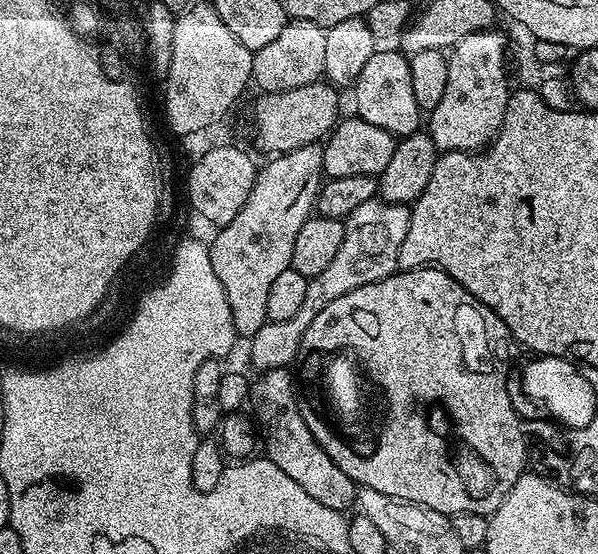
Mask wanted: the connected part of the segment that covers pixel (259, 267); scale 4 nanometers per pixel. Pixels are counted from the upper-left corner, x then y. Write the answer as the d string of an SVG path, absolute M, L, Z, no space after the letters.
M310 143L301 149L293 149L292 151L284 151L276 154L267 164L260 166L255 173L253 181L253 189L249 189L249 197L245 197L245 205L241 205L241 209L237 212L237 217L233 217L233 221L229 221L229 225L218 228L214 233L215 240L210 240L211 248L211 264L213 265L213 273L217 273L217 281L221 281L221 289L225 289L225 297L229 301L229 309L233 317L233 325L236 332L240 336L253 337L263 328L264 323L268 322L267 318L267 302L269 301L269 289L273 286L273 281L277 281L280 273L285 273L285 269L291 266L291 258L293 257L293 240L297 237L297 229L301 229L301 225L305 225L305 221L311 218L313 208L317 203L317 196L321 186L321 172L323 169L323 143Z

